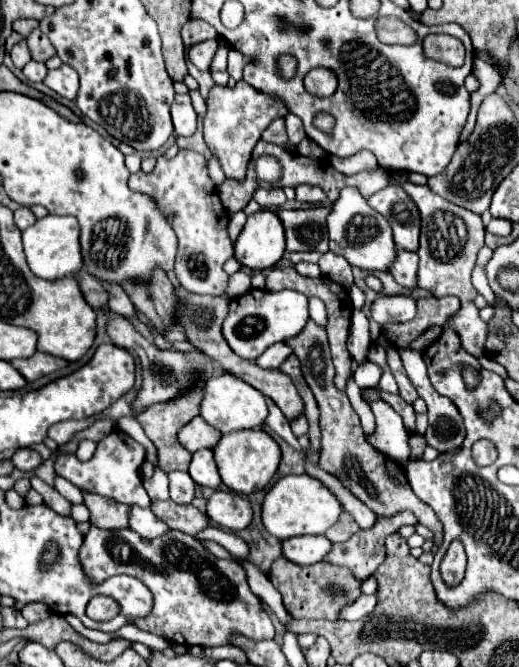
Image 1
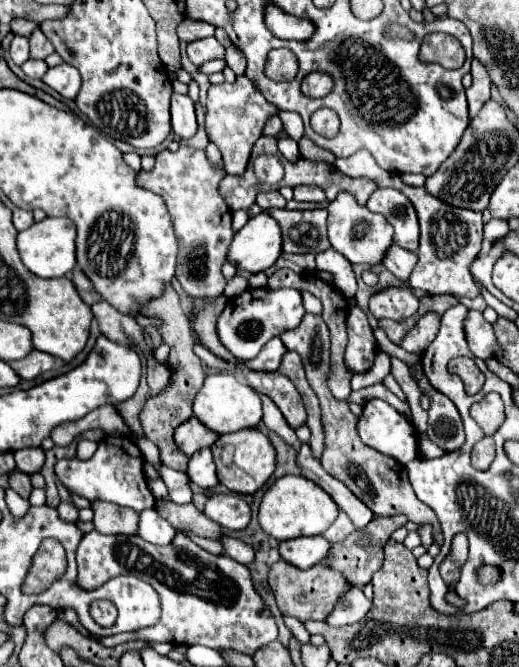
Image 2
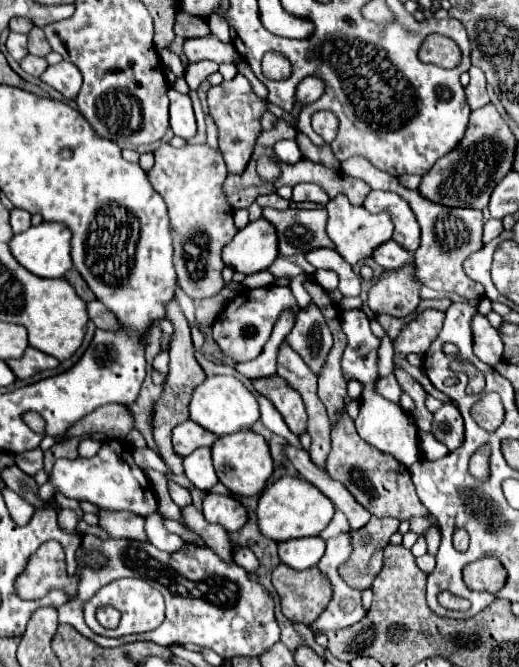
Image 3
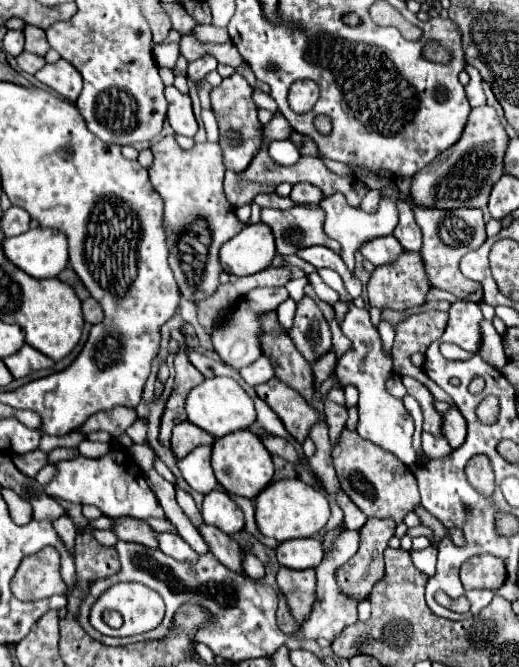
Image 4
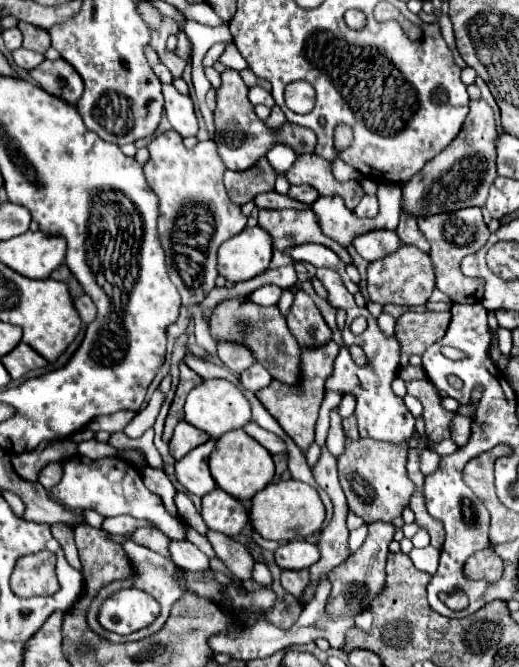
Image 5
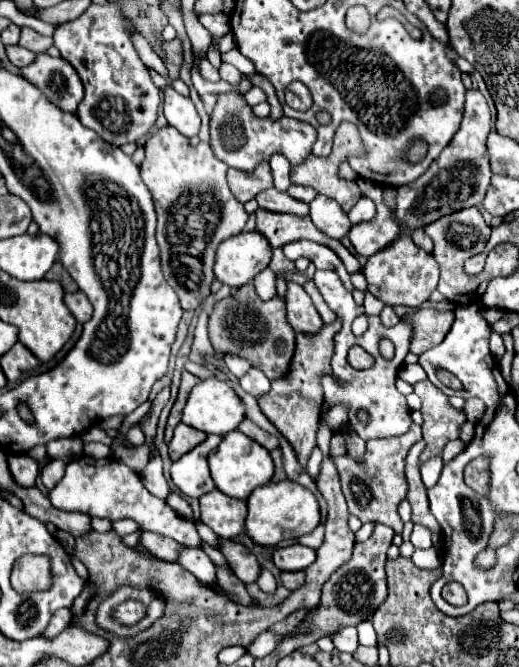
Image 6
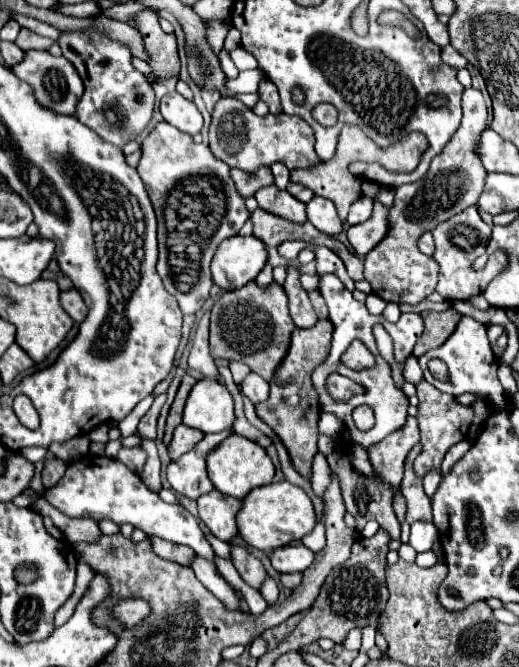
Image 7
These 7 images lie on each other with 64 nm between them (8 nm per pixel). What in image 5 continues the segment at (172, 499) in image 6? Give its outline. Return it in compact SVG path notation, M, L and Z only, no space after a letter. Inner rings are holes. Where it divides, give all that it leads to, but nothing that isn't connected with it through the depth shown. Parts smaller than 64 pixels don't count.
M176 494L174 496L174 504L176 504L176 508L178 508L178 514L182 516L182 520L186 520L188 522L188 526L192 526L198 534L202 534L202 536L206 536L208 534L208 526L204 524L204 520L202 520L202 516L196 512L196 508L194 508L194 504L192 504L192 500L188 498L188 494Z

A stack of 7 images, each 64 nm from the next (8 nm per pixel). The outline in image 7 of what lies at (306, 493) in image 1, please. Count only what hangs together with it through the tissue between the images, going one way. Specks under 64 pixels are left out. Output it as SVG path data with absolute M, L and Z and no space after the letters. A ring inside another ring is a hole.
M282 480L278 484L254 488L242 500L242 508L236 516L236 524L238 524L240 536L244 538L246 544L250 544L252 548L262 550L262 552L272 552L280 546L286 546L294 540L300 540L302 536L306 536L314 528L316 516L314 516L314 506L312 506L312 500L308 498L308 494L302 488Z

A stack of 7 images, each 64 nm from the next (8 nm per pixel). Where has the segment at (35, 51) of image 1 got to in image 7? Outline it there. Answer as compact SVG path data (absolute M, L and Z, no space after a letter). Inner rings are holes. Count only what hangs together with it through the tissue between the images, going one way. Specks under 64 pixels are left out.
M22 28L18 38L16 38L16 46L18 48L24 48L24 50L30 50L30 48L36 48L36 50L48 50L52 46L54 40L50 38L44 38L44 36L38 36L34 32L30 32L28 28Z

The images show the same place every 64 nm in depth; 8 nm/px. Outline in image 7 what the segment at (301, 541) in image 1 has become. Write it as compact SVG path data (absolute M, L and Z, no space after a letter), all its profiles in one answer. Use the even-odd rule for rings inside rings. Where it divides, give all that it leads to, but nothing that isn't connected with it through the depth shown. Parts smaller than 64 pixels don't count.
M282 546L270 554L270 562L276 572L290 574L290 572L304 572L314 560L314 552L306 546Z

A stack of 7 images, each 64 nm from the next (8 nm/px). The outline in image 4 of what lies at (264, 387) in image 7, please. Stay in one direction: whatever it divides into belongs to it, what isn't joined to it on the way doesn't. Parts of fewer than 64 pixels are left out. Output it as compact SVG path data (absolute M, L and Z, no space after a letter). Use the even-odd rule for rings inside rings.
M260 356L260 358L258 358L256 362L252 362L248 368L242 368L242 370L240 370L240 376L244 378L244 382L246 382L248 386L256 388L256 386L260 386L260 384L266 384L266 382L274 376L274 370L272 370L268 358Z

